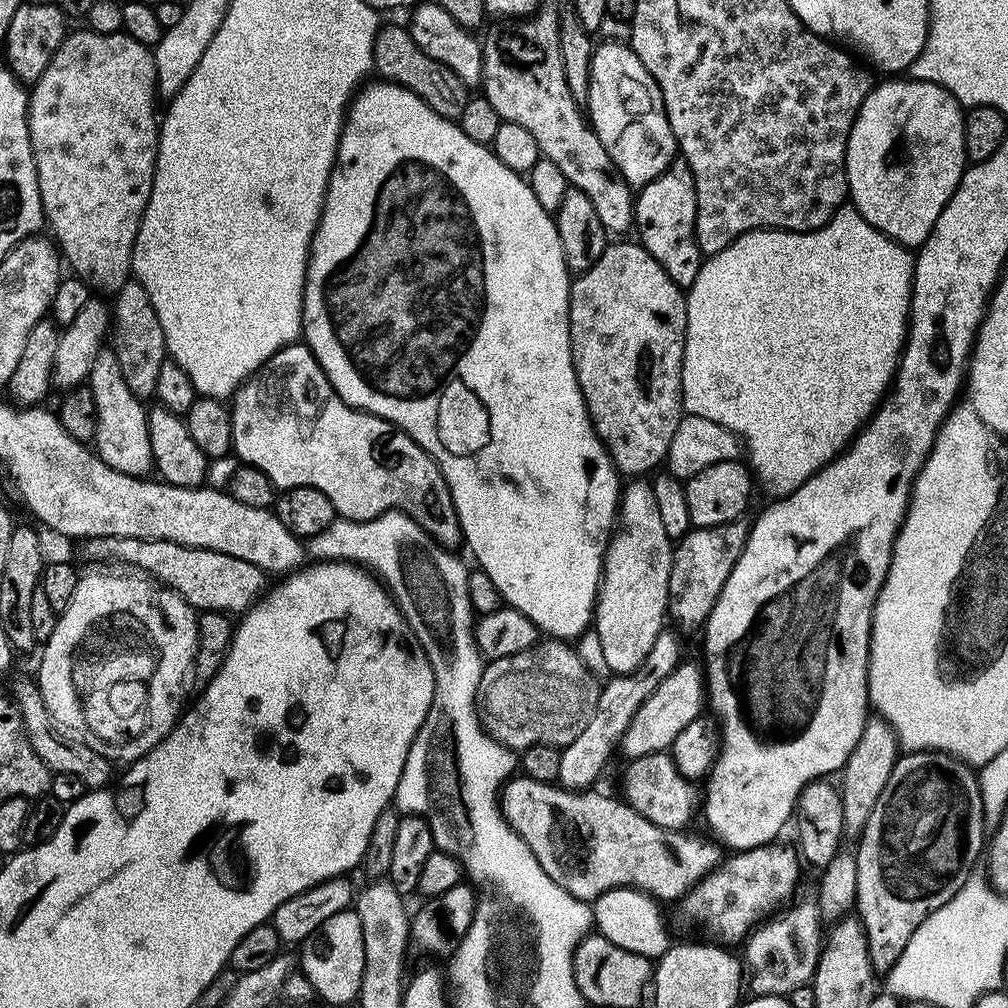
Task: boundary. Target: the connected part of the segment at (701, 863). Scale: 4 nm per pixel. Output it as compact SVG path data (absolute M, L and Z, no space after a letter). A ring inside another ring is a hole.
M516 774L503 785L498 797L504 819L523 838L526 846L530 846L542 870L546 870L546 874L574 898L593 902L611 888L637 888L659 901L674 902L720 865L722 848L715 839L707 835L691 836L688 830L664 829L648 821L623 799L615 800L596 791L569 790L556 782L543 784L529 776Z

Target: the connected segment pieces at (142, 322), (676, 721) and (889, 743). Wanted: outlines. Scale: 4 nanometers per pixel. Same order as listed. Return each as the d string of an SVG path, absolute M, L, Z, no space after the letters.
M135 282L123 284L120 291L115 293L114 300L116 305L113 303L110 308L110 316L114 321L110 344L122 366L122 378L126 378L126 386L130 386L135 396L155 397L158 370L162 370L162 362L166 358L164 335L158 322L158 314L154 314L154 306L146 290Z
M682 662L658 686L658 690L639 707L624 732L622 745L629 759L640 758L671 749L674 738L690 726L690 722L701 719L700 707L706 704L706 676L699 663Z
M882 718L868 719L862 730L862 738L858 738L858 746L854 746L850 758L844 763L842 769L844 781L839 781L838 784L845 837L859 837L860 833L864 831L866 822L870 822L874 802L878 802L878 794L882 794L897 759L898 741L896 732Z

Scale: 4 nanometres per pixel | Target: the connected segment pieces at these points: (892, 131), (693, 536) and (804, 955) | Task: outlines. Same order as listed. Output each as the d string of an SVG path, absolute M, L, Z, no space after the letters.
M903 79L888 80L885 84L877 83L864 99L848 135L844 165L848 175L851 207L857 208L862 218L866 218L870 226L874 226L874 230L898 241L904 248L916 250L934 230L938 214L942 214L958 182L964 177L965 109L959 100L934 82Z
M744 518L726 522L722 526L694 526L678 541L670 569L667 615L671 623L673 620L678 627L690 632L696 627L699 629L707 621L714 602L718 602L718 594L722 594L722 586L726 586L726 578L730 578L730 570L734 570L746 546L749 527L749 521Z
M815 899L798 900L788 906L793 908L785 907L767 922L753 928L743 941L742 960L747 971L748 968L752 971L752 988L756 996L787 997L788 993L798 990L798 986L808 984L816 972L822 947L820 906Z

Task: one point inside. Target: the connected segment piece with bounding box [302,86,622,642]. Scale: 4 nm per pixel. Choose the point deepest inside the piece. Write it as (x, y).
(436, 292)

